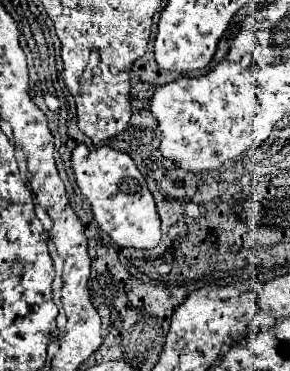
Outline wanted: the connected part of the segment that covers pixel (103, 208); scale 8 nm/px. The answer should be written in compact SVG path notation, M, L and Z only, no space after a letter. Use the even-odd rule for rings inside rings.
M79 144L71 154L71 168L81 192L91 202L93 216L103 232L107 232L123 248L155 248L161 240L159 214L145 178L133 164L131 156L109 146L87 148Z

